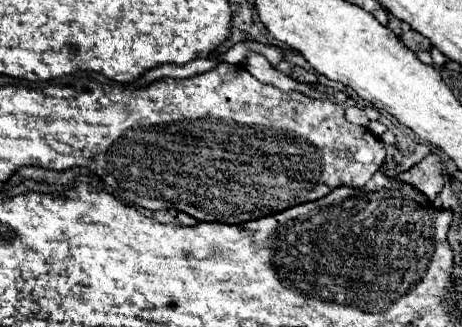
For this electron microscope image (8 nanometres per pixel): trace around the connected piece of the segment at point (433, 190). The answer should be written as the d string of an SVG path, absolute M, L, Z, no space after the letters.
M435 152L429 154L425 160L421 160L419 164L415 164L411 170L399 174L397 180L399 182L405 182L405 184L411 184L421 194L429 196L429 202L433 202L435 196L443 188L443 170L441 170L439 156Z

